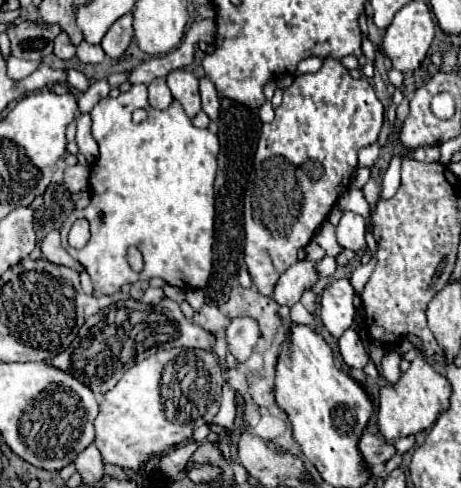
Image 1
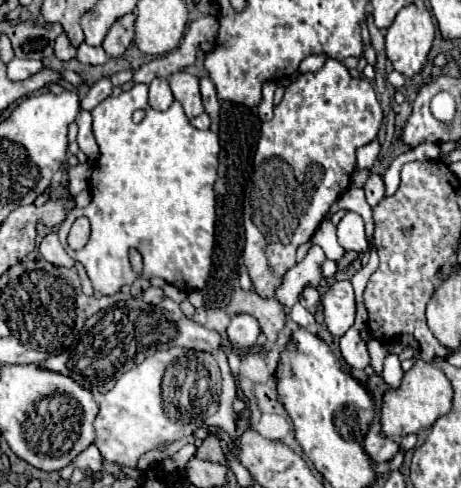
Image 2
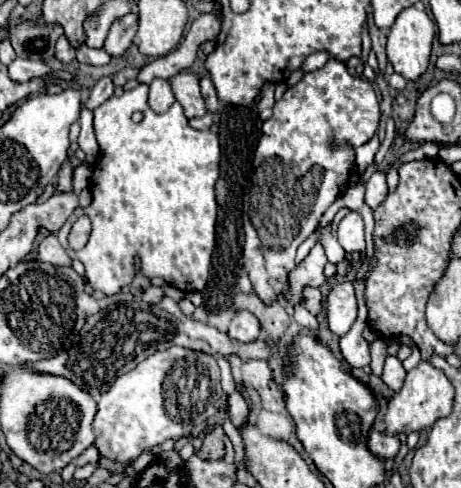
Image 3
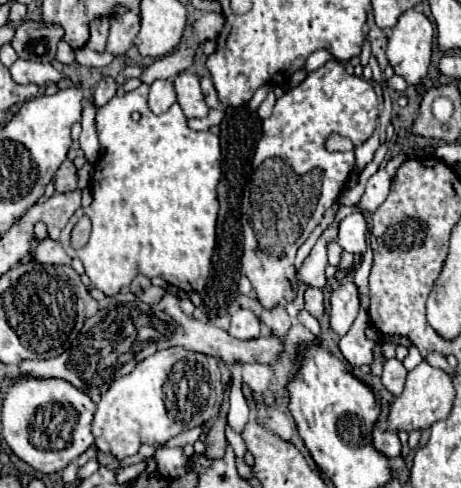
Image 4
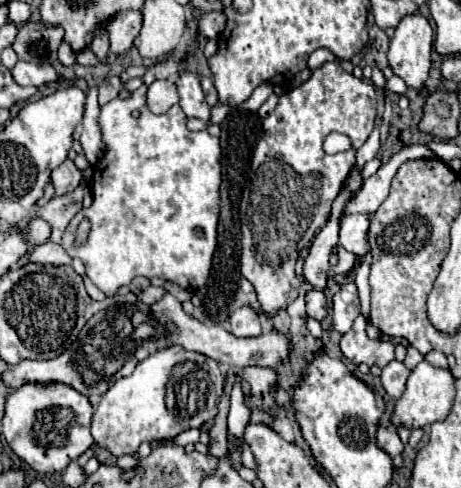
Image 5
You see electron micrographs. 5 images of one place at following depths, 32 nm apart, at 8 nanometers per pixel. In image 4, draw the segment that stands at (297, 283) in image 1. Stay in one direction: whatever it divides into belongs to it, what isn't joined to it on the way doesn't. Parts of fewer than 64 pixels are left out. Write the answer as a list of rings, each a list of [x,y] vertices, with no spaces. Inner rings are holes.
[[[330,224],[322,236],[318,238],[318,242],[314,244],[312,252],[308,254],[308,258],[304,260],[300,272],[296,274],[298,282],[304,282],[304,284],[310,284],[312,288],[324,288],[326,286],[326,266],[328,266],[328,244],[334,242],[338,238],[338,226],[336,224]]]

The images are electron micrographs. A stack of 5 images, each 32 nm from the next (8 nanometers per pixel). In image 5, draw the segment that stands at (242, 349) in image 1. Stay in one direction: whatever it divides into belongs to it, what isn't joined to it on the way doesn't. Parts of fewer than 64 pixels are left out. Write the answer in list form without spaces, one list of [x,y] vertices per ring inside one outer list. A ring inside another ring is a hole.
[[[242,306],[230,314],[230,326],[234,336],[260,336],[262,334],[262,324],[260,324],[260,314],[250,308]]]

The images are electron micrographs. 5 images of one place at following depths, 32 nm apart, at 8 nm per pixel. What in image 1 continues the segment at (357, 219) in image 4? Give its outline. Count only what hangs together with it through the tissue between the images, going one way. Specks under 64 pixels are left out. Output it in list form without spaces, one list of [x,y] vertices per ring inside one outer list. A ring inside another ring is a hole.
[[[344,212],[342,220],[336,226],[336,236],[338,236],[338,244],[342,248],[350,248],[354,252],[364,250],[366,248],[366,224],[364,218],[354,214],[354,212]]]

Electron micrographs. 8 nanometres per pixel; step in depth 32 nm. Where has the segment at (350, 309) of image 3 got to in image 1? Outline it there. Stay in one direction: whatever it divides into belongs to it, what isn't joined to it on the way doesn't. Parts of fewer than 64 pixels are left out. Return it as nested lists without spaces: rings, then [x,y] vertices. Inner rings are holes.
[[[336,280],[322,292],[320,316],[326,330],[334,338],[340,338],[354,324],[356,308],[354,308],[354,288],[350,280]]]

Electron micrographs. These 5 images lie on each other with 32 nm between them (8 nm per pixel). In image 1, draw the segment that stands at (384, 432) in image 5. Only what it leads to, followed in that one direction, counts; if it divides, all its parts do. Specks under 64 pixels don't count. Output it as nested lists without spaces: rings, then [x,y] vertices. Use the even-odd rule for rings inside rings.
[[[364,434],[360,438],[360,444],[358,444],[360,452],[362,452],[362,458],[364,462],[372,468],[380,462],[388,462],[394,454],[396,454],[396,448],[392,442],[384,440],[382,436],[378,434]]]

